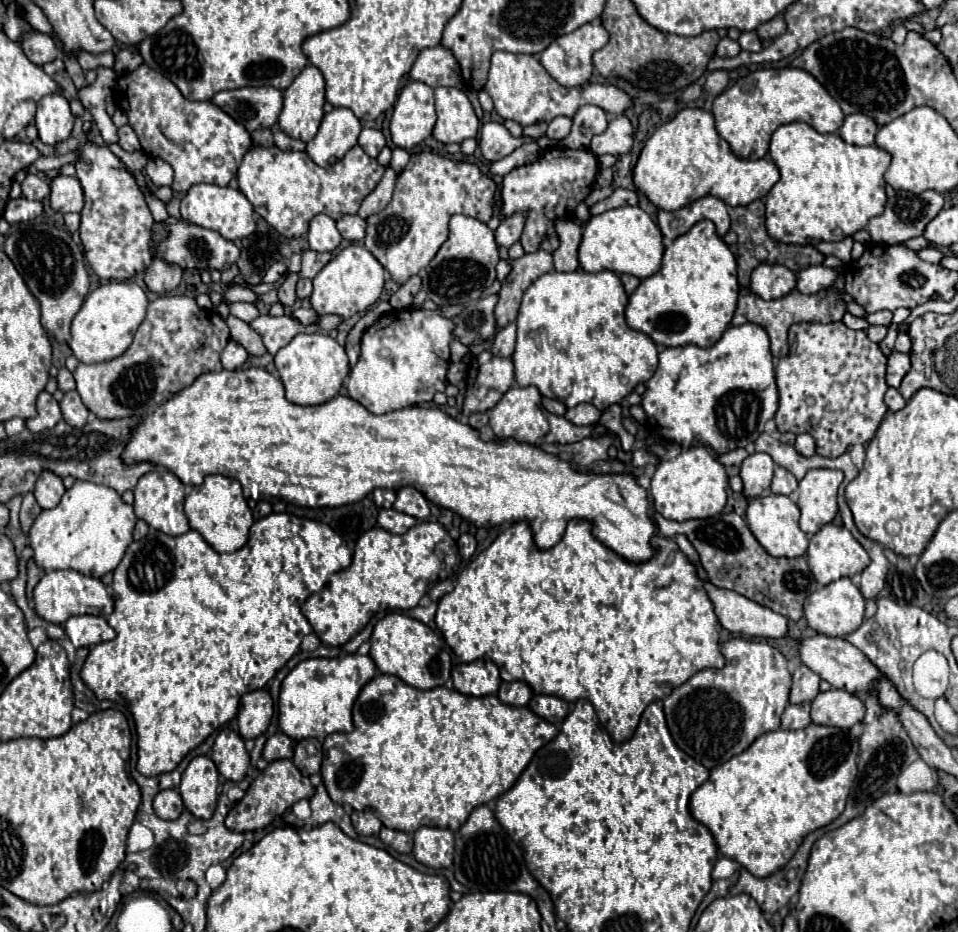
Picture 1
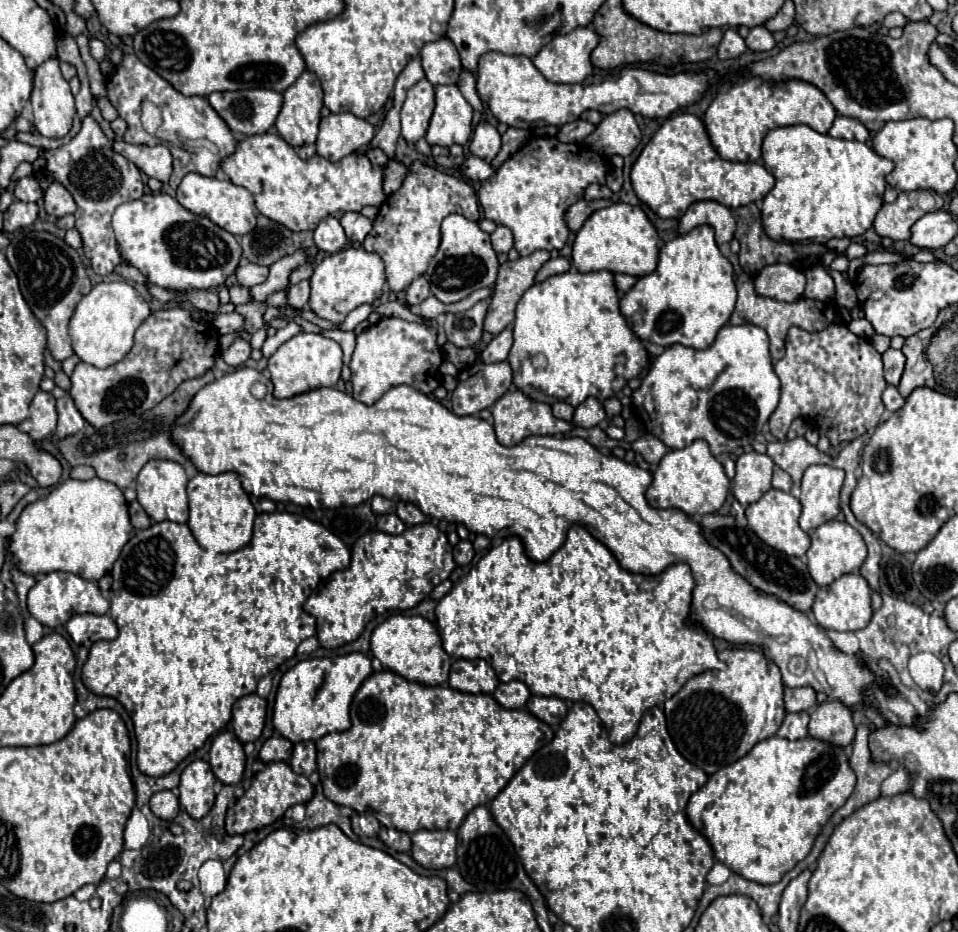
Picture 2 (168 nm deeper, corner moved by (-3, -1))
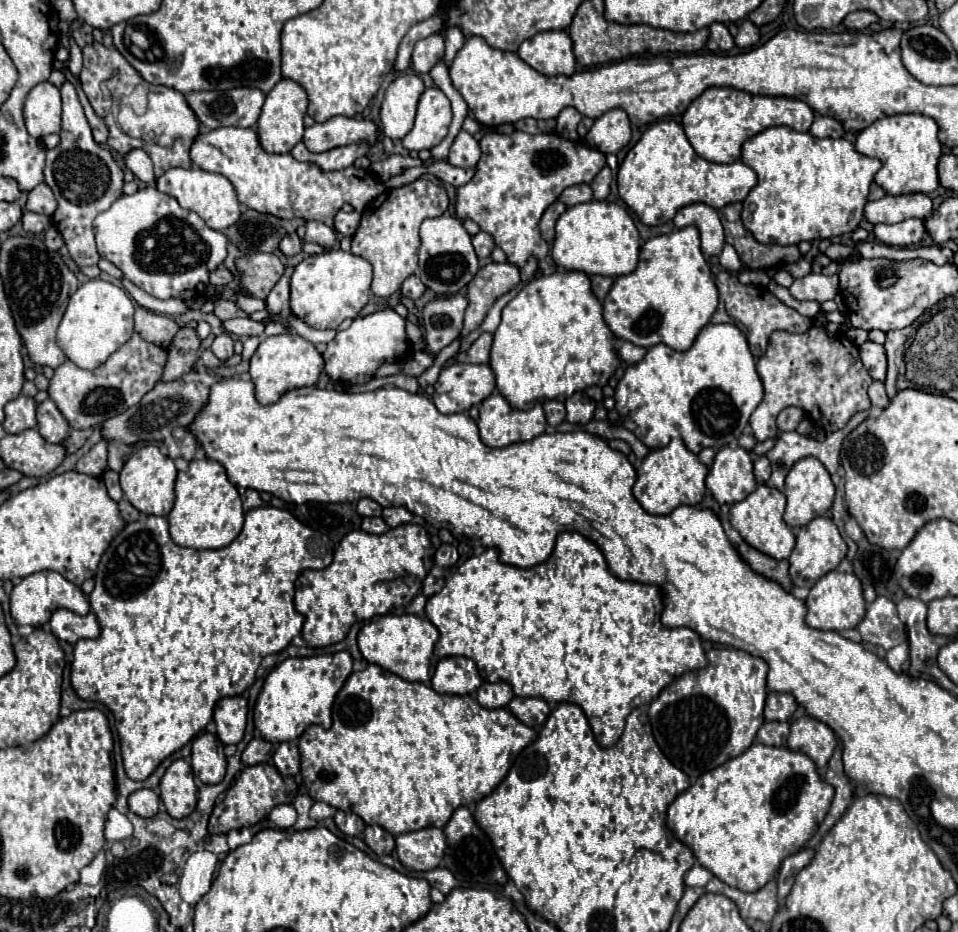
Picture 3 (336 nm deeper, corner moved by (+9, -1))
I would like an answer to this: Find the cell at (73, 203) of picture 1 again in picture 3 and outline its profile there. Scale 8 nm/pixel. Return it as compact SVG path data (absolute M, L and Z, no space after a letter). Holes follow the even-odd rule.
M38 184L34 190L30 190L28 200L26 200L26 210L38 212L38 214L52 216L56 212L56 206L58 202L46 184Z

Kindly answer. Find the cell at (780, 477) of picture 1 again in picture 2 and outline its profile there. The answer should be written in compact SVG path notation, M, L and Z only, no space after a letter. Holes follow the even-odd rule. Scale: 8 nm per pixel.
M774 468L772 487L789 491L792 487L792 479L790 475L787 472L780 470L780 468ZM782 474L784 474L784 476L782 476Z

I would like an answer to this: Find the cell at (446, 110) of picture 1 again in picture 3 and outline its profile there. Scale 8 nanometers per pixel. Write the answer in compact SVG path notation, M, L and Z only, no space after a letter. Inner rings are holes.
M426 88L418 102L418 114L414 128L402 138L404 148L408 150L424 150L434 148L448 134L448 126L452 122L450 100L440 88Z

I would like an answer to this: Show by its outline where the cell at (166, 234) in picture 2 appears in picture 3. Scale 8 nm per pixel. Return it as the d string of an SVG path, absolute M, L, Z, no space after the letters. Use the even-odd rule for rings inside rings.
M146 186L132 196L118 198L106 212L98 214L94 220L96 244L102 258L116 264L124 276L140 286L144 292L156 298L200 298L210 288L210 272L216 270L226 258L226 236L206 226L206 222L190 210L184 210L174 198L162 194L158 188Z

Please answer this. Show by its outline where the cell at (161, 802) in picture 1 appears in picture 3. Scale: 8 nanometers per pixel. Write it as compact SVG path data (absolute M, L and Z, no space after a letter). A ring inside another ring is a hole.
M136 790L130 794L128 798L128 806L134 814L142 816L142 818L154 818L158 814L158 806L160 806L160 798L154 790Z

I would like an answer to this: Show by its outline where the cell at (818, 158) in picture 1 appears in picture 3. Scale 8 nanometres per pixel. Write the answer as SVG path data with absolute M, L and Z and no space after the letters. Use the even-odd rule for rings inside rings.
M772 126L764 132L752 136L742 146L742 158L758 174L758 184L750 190L744 200L742 222L752 232L752 236L762 244L798 244L802 240L820 240L834 238L846 232L854 232L864 216L864 206L868 202L868 190L882 168L880 160L860 154L854 144L846 138L814 138L812 134L796 132L790 126ZM750 204L756 204L756 210L750 210Z

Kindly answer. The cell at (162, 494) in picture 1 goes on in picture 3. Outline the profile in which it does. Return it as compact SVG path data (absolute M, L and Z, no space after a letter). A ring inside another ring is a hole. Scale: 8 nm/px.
M148 444L138 448L128 462L124 464L120 472L120 486L124 490L126 500L140 510L142 514L154 514L154 516L168 516L172 506L174 506L174 482L176 482L176 466L172 458L164 456L158 446Z

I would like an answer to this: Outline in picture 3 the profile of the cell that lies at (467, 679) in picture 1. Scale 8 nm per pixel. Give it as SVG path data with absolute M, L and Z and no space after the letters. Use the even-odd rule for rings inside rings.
M450 656L438 662L432 688L440 694L474 694L482 684L476 664L464 656Z

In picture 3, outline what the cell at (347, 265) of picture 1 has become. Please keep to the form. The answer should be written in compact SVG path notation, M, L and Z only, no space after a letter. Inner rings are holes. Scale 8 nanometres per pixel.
M328 250L304 258L290 278L290 308L312 328L338 328L344 320L354 320L362 306L370 300L372 266L344 250Z

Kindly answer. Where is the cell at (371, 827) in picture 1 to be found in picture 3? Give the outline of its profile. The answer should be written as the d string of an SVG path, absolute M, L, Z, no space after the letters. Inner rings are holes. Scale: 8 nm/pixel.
M342 810L336 812L334 822L336 822L338 830L342 834L348 834L348 836L360 836L366 826L364 820L358 814L354 814L354 812L342 812Z

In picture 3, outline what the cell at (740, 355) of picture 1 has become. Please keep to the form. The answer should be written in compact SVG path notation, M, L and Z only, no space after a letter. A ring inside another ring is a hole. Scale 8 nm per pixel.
M706 324L696 342L686 352L676 352L666 344L648 348L642 362L628 366L624 378L615 388L615 409L626 430L634 432L648 448L664 448L672 438L680 436L686 448L698 454L704 448L720 450L738 438L750 414L764 398L764 386L756 372L756 362L746 336L734 324Z

